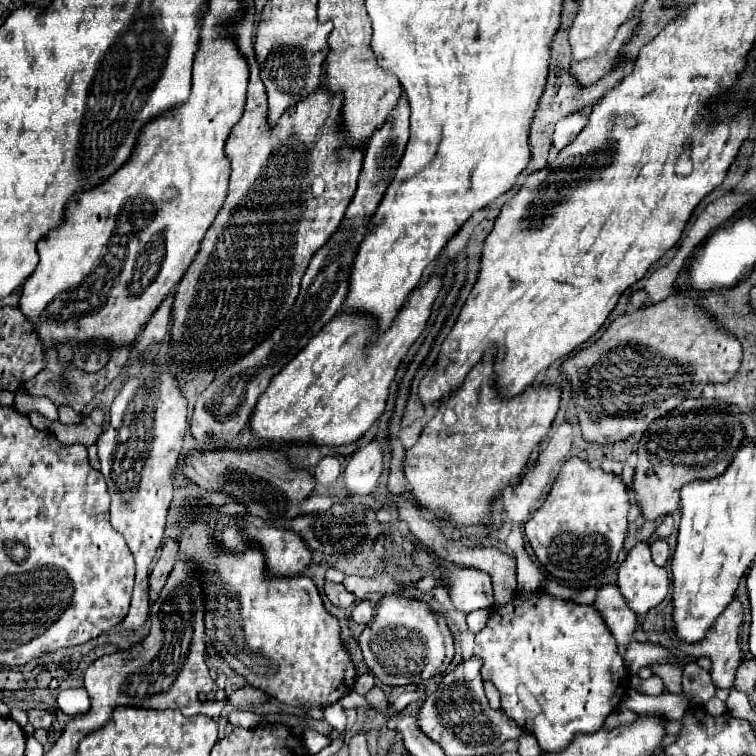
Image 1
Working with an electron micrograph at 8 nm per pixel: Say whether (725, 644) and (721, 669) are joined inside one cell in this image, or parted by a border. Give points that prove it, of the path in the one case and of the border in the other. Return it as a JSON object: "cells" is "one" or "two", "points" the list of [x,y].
{"cells":"one","points":[[720,657]]}

